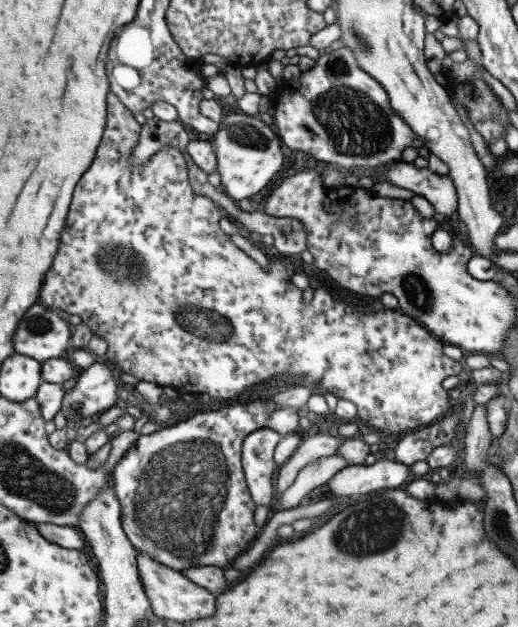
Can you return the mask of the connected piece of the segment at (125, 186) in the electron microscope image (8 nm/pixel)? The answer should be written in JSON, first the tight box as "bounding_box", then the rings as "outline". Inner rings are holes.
{"bounding_box":[38,92,461,437],"outline":[[[110,92],[106,100],[107,118],[106,128],[96,150],[93,164],[81,176],[73,202],[67,214],[67,224],[61,232],[59,240],[59,252],[53,259],[49,272],[45,274],[45,280],[39,291],[38,302],[51,309],[65,310],[69,314],[81,316],[83,324],[91,330],[97,338],[107,341],[107,352],[104,357],[110,366],[132,374],[135,378],[145,382],[155,382],[161,386],[171,386],[178,392],[184,393],[207,393],[215,398],[233,398],[241,390],[261,380],[273,376],[291,374],[293,378],[302,379],[311,384],[321,385],[327,392],[331,392],[339,399],[350,400],[357,406],[357,419],[369,426],[374,426],[382,431],[382,435],[392,437],[401,432],[410,432],[420,427],[431,425],[452,411],[449,404],[451,395],[443,388],[441,383],[447,376],[461,375],[461,364],[443,353],[441,340],[438,340],[429,329],[409,315],[399,314],[392,309],[383,312],[369,312],[359,314],[357,308],[333,300],[333,296],[319,288],[314,291],[314,297],[309,303],[303,303],[302,290],[294,286],[292,276],[295,274],[291,264],[283,259],[271,261],[271,269],[264,270],[253,258],[249,257],[243,250],[239,249],[219,227],[224,213],[218,205],[210,198],[201,196],[192,191],[191,183],[188,181],[187,157],[175,148],[161,148],[155,155],[149,157],[142,165],[130,163],[130,156],[141,133],[141,125],[135,121],[133,113],[117,98],[114,92]]]}

